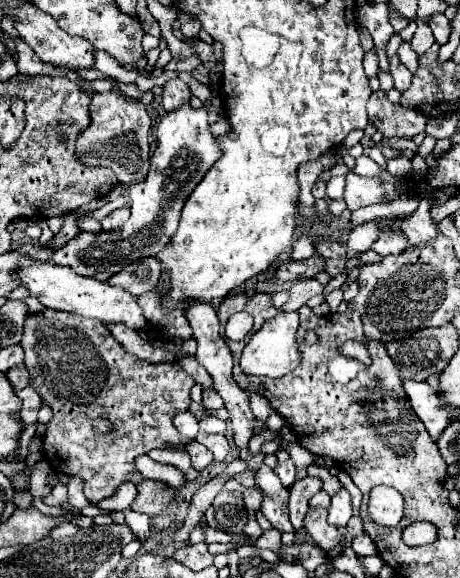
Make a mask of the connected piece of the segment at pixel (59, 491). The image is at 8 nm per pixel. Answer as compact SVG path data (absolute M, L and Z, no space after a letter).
M63 484L53 486L51 494L43 498L43 501L48 506L61 506L63 502L67 502L67 488Z

